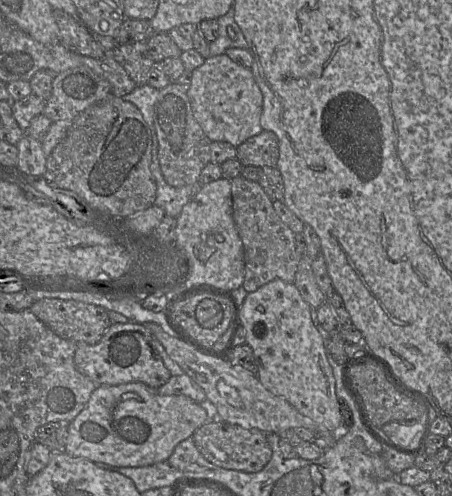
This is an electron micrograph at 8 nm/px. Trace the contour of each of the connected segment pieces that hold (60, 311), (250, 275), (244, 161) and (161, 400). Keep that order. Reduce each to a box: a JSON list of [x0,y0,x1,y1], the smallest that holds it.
[[29,299,111,344],[231,176,301,292],[236,130,279,167],[64,382,206,467]]

